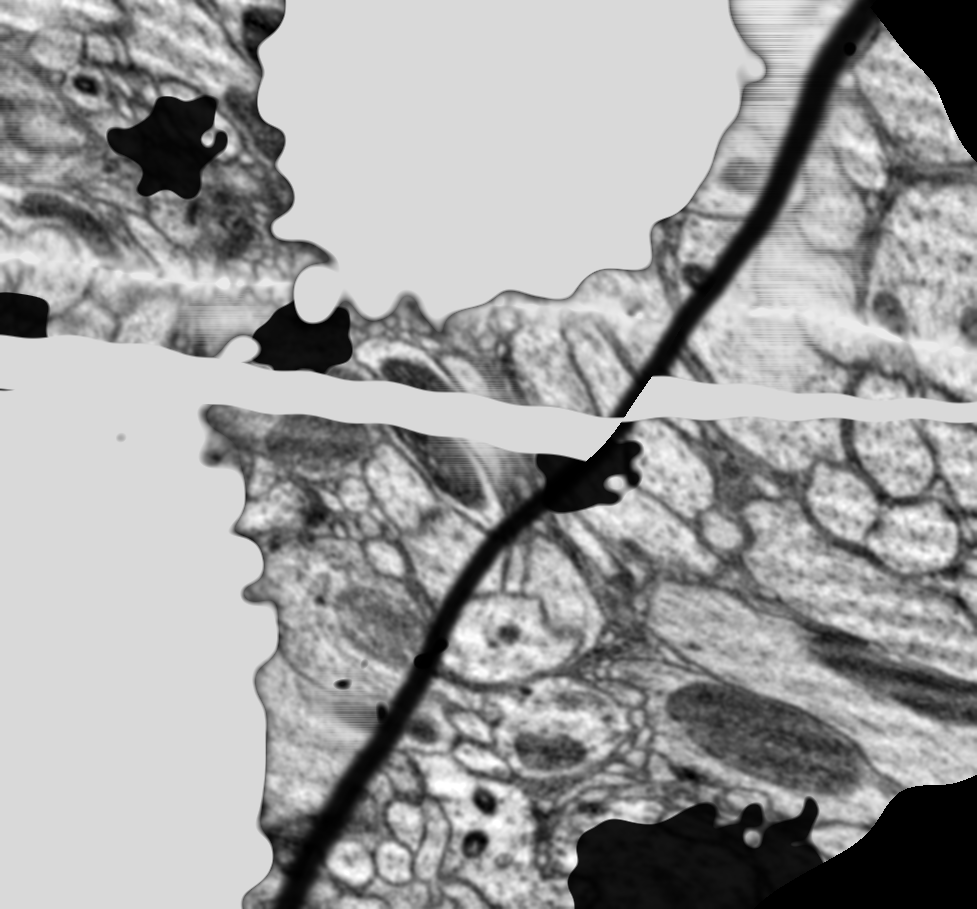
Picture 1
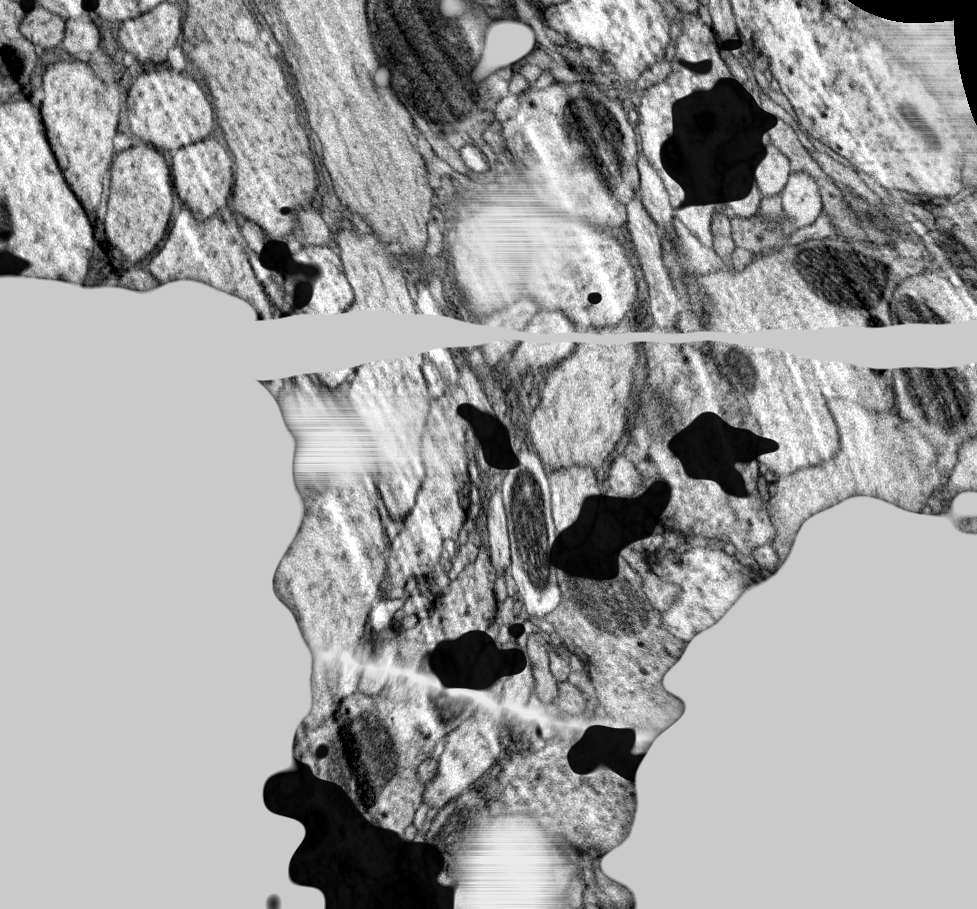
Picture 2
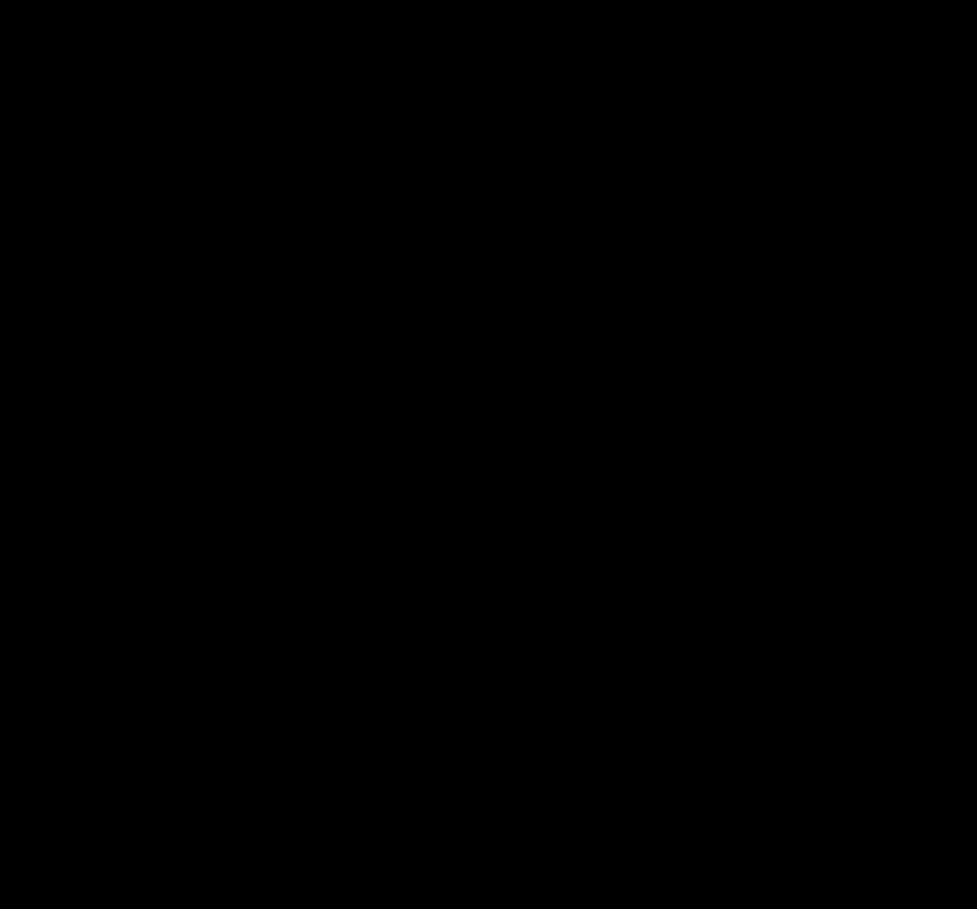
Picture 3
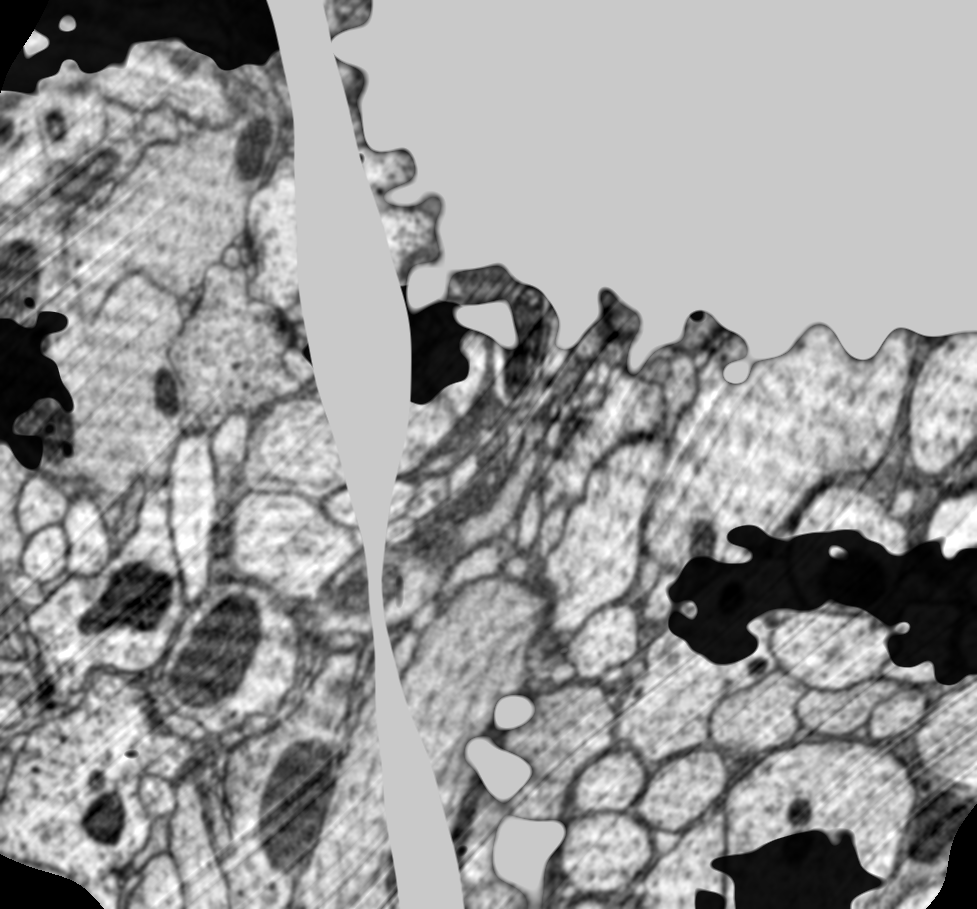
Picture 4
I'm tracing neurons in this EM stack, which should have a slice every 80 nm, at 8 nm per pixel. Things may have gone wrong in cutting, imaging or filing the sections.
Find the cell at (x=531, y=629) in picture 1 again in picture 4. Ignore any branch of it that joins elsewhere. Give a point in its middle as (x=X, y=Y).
(x=287, y=544)

